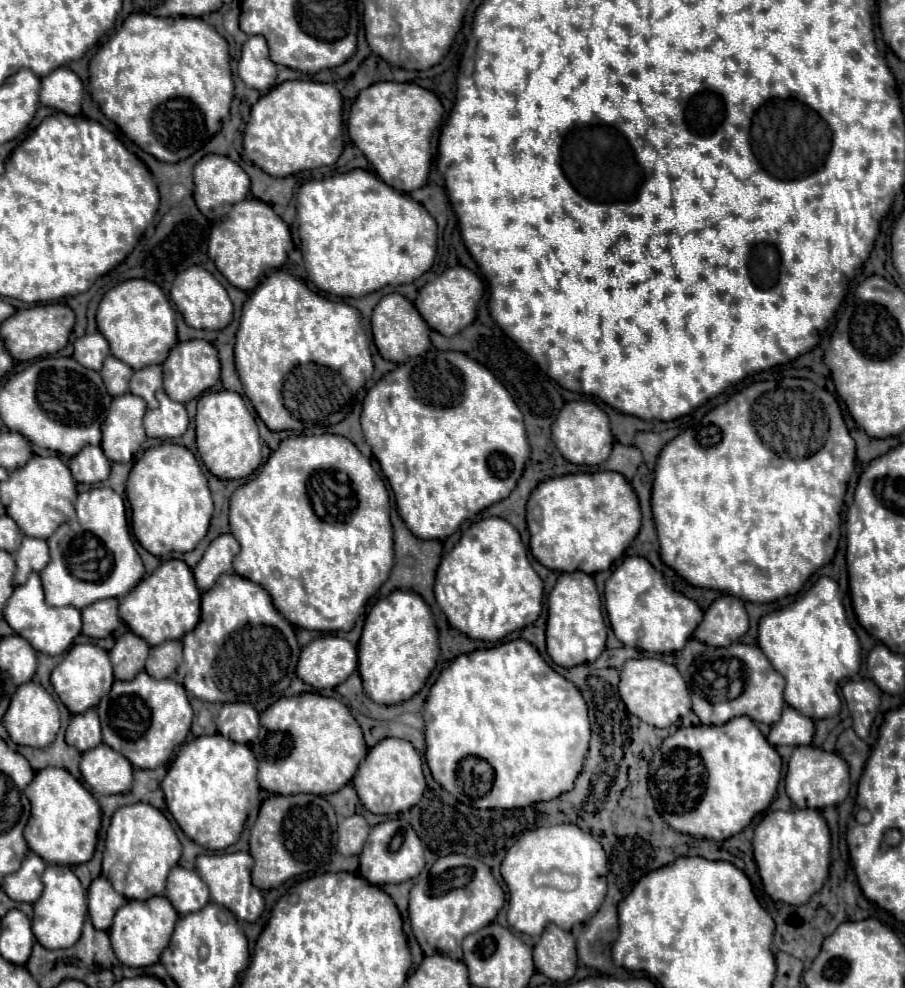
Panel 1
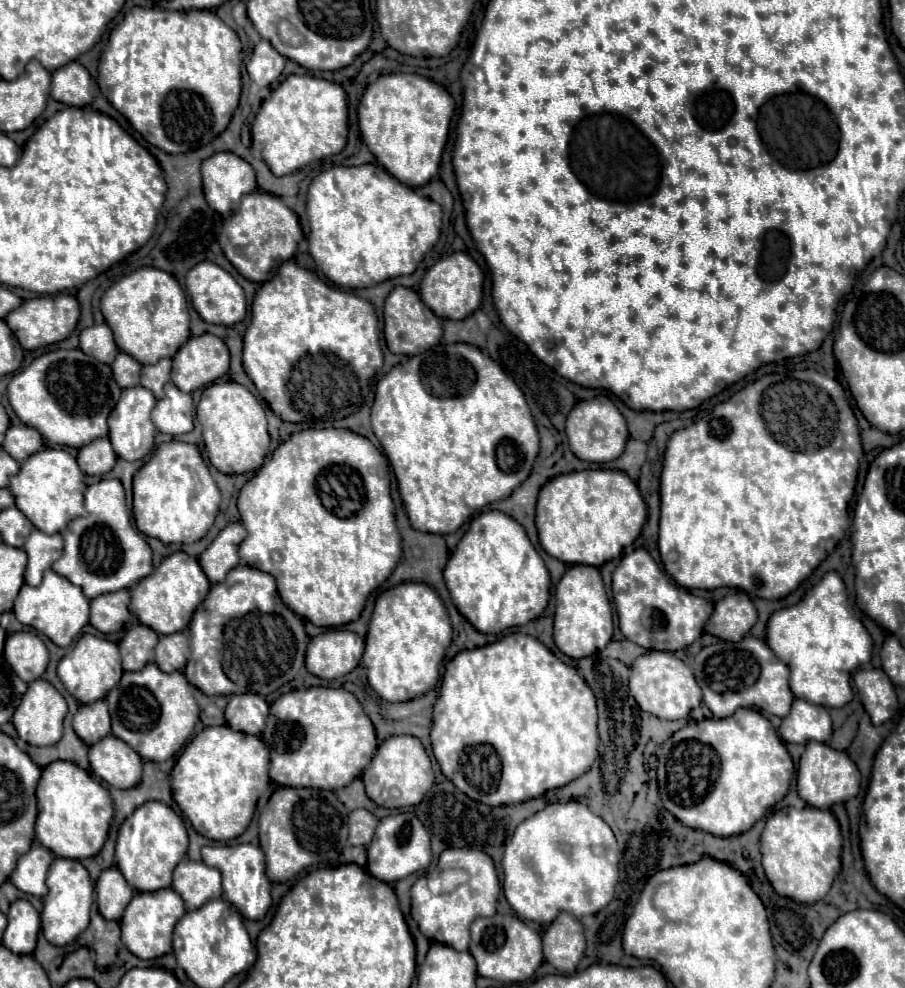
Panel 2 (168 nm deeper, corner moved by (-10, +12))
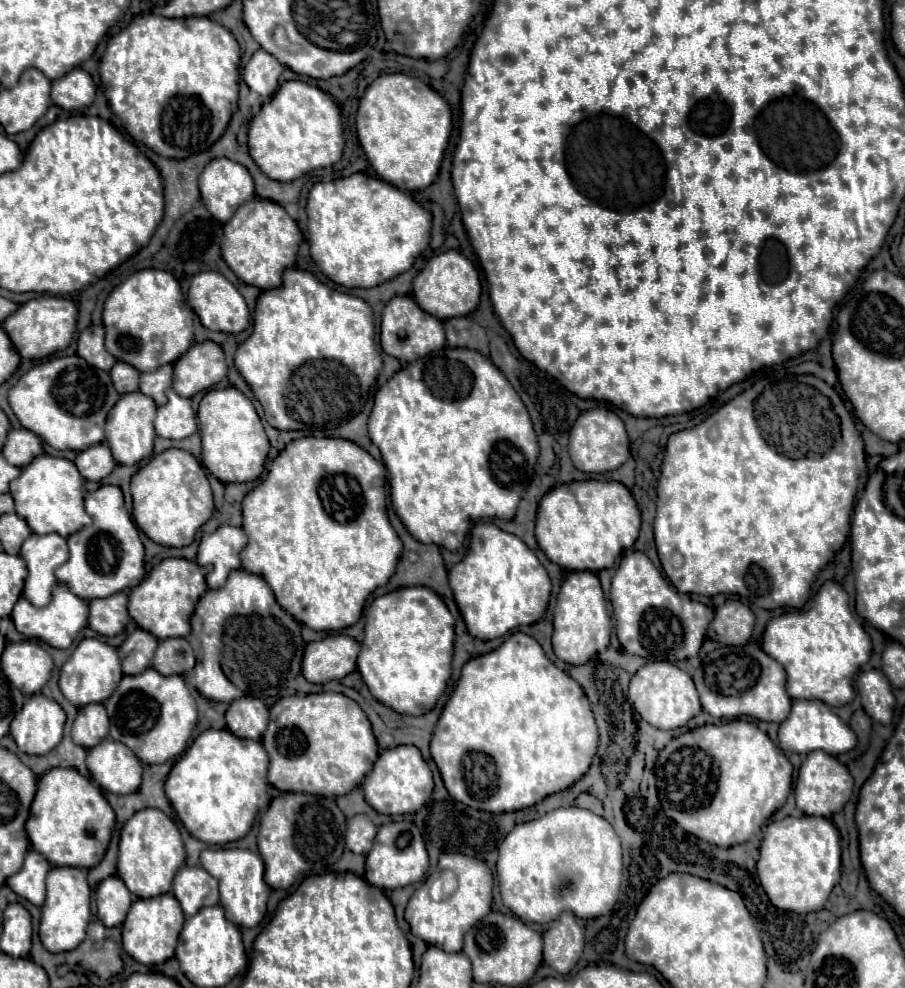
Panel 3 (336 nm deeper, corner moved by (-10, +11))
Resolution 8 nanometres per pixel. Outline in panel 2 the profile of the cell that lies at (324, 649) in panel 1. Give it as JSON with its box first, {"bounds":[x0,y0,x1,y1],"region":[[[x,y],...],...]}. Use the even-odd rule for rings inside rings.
{"bounds":[306,630,364,680],"region":[[[330,630],[314,636],[306,652],[306,668],[320,678],[334,680],[352,672],[364,654],[364,638],[350,630]]]}

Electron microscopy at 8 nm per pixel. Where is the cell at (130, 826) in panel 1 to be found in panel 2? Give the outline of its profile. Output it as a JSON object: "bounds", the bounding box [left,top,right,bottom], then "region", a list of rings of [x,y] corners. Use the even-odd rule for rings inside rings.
{"bounds":[116,800,188,892],"region":[[[148,800],[122,822],[116,840],[116,864],[132,888],[154,892],[172,886],[172,870],[186,856],[186,850],[188,834],[182,818],[164,802]]]}

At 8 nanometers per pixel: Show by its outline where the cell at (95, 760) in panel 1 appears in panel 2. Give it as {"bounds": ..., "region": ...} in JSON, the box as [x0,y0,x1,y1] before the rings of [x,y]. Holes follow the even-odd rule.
{"bounds":[90,734,142,788],"region":[[[112,734],[90,746],[90,768],[96,778],[108,782],[114,788],[132,788],[142,778],[142,758],[128,744]]]}

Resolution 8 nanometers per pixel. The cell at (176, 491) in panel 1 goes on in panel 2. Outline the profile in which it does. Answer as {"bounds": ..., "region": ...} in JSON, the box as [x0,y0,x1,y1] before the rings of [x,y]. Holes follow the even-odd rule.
{"bounds":[134,440,220,544],"region":[[[170,440],[160,444],[152,458],[136,472],[134,476],[134,520],[142,534],[162,540],[164,544],[192,544],[206,536],[210,526],[214,524],[214,518],[218,514],[220,506],[220,490],[206,466],[206,462],[200,456],[200,450],[194,444]]]}

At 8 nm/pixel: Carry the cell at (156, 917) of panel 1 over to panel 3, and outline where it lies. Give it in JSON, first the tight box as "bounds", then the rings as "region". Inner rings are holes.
{"bounds":[122,893,184,965],"region":[[[170,893],[152,897],[152,899],[136,899],[128,911],[128,917],[122,925],[122,945],[124,951],[144,965],[160,965],[174,957],[176,941],[184,923],[184,913],[180,903]]]}

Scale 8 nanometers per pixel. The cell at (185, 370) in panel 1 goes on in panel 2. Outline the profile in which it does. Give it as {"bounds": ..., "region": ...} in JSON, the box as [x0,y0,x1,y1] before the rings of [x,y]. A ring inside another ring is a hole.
{"bounds":[172,334,230,392],"region":[[[214,334],[192,336],[172,358],[172,382],[182,392],[194,392],[228,372],[230,354]]]}

